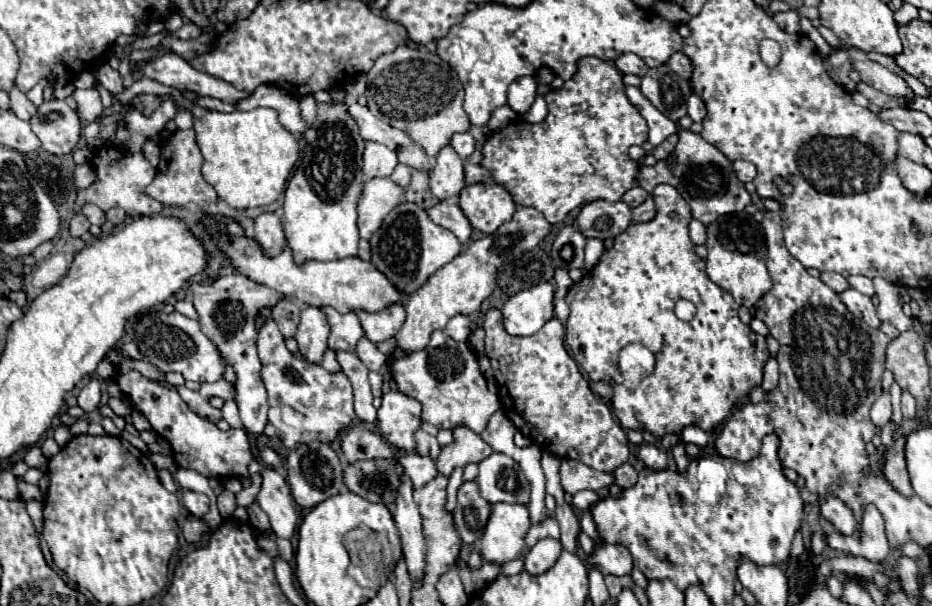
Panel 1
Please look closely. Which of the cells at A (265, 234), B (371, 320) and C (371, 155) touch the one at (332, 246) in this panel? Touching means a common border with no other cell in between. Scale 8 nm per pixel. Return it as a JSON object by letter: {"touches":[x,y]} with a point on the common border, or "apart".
{"A":{"touches":[283,229]},"B":"apart","C":{"touches":[361,161]}}

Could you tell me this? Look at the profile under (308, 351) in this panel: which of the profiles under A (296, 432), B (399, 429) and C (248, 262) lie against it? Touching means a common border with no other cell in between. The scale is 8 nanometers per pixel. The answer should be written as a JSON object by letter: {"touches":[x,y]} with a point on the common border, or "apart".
{"A":{"touches":[308,361]},"B":"apart","C":{"touches":[312,306]}}

